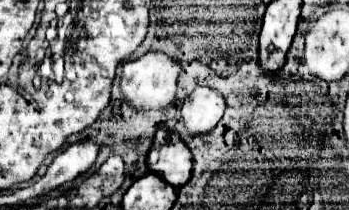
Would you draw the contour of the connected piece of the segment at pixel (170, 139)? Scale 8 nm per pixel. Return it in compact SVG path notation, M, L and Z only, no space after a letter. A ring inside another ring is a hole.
M159 128L155 142L147 156L147 166L153 174L161 176L171 186L179 188L191 178L191 152L181 142L181 138L169 130Z

